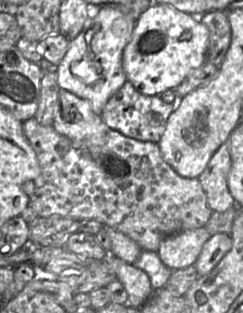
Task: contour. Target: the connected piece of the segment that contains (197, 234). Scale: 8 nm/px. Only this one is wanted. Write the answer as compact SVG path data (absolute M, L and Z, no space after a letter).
M205 226L185 230L164 238L157 254L171 270L185 268L195 264L203 245L210 237Z

